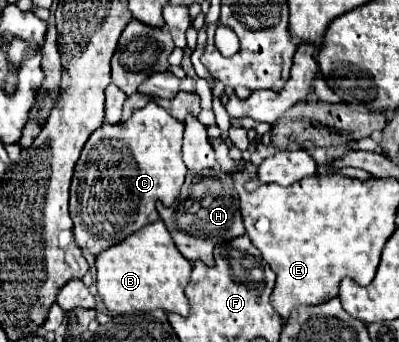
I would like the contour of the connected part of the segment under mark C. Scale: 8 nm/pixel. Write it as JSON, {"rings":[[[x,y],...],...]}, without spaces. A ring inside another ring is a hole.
{"rings":[[[149,101],[143,109],[133,111],[133,115],[119,125],[103,125],[101,129],[97,129],[83,147],[71,181],[69,213],[75,225],[75,243],[97,257],[101,251],[121,243],[141,227],[159,221],[155,203],[161,201],[169,207],[179,197],[187,175],[187,167],[181,159],[181,145],[183,125],[155,101]]]}

